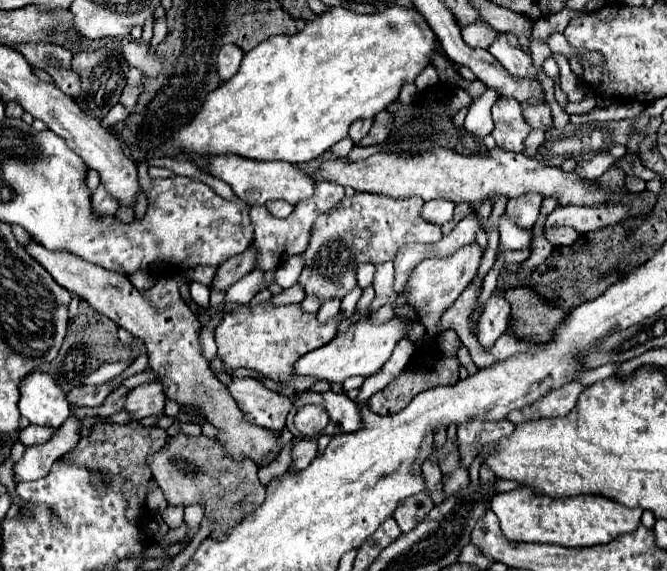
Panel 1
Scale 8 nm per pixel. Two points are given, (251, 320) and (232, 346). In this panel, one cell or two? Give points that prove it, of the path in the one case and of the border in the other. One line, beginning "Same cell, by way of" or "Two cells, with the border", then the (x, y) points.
Same cell, by way of (240, 332)

